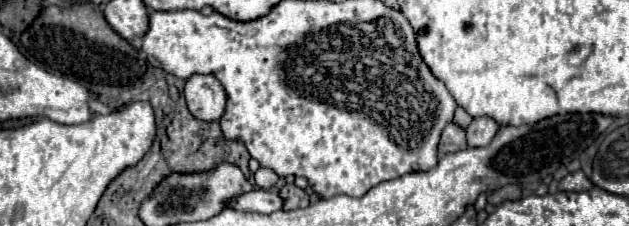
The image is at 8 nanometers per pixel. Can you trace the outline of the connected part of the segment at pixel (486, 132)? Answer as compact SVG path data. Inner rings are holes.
M476 118L472 124L466 128L466 142L470 148L478 146L488 146L498 130L498 124L492 118Z

